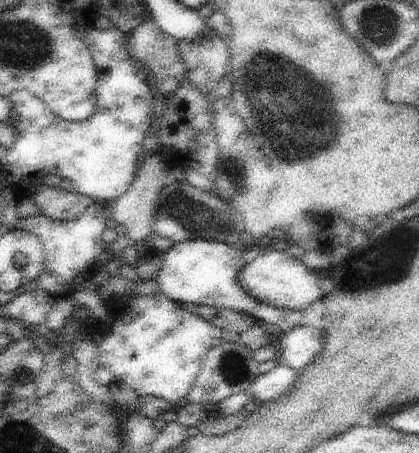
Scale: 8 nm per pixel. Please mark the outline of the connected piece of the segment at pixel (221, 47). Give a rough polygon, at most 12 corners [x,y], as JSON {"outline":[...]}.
{"outline":[[228,40],[179,41],[191,85],[212,98],[230,73]]}

